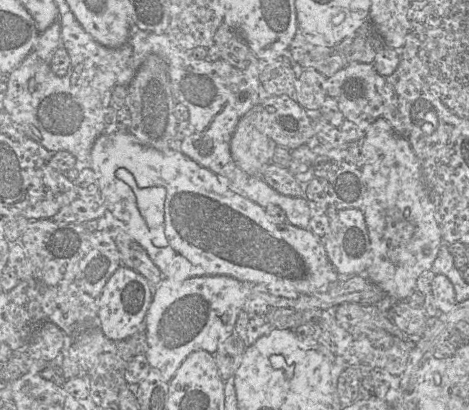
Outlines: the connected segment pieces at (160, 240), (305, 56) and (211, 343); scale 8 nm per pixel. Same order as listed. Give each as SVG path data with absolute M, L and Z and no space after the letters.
M125 168L116 171L116 177L125 182L133 191L140 214L150 232L152 243L156 247L166 247L165 236L165 199L166 189L161 186L139 188L133 175Z
M367 19L350 37L334 46L313 45L298 31L290 43L289 50L294 60L304 69L314 69L328 78L351 63L373 64L376 55L384 47L386 46L378 30L374 24Z
M196 276L188 279L163 278L157 287L153 287L152 301L145 317L148 362L159 376L169 384L174 373L184 359L193 351L202 349L216 352L219 344L234 332L237 316L251 296L253 284L242 282L229 276Z

